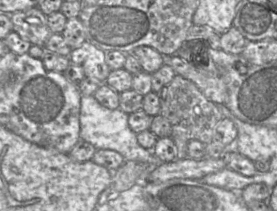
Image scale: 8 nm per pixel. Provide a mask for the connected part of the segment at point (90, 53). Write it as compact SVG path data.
M87 40L69 55L72 64L81 66L86 78L90 78L96 83L106 82L111 69L105 61L105 51L97 48Z

